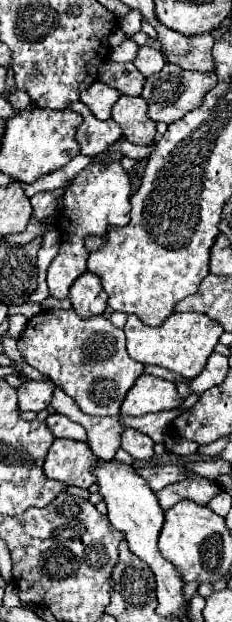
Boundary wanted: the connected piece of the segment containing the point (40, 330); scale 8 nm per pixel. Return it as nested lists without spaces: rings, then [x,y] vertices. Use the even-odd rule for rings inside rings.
[[[73,309],[41,311],[29,319],[17,345],[25,361],[43,375],[49,375],[55,385],[63,387],[87,415],[117,415],[125,393],[143,373],[143,365],[133,361],[125,351],[123,329],[113,327],[103,315],[79,319]]]

